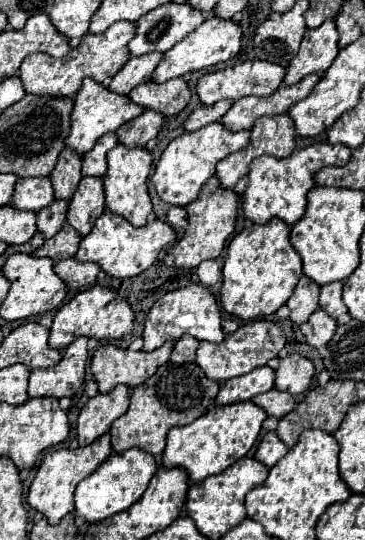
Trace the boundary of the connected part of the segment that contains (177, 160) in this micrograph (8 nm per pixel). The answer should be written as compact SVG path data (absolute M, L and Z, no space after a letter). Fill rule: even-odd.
M221 122L209 124L197 132L185 132L183 136L175 138L163 152L161 160L155 166L155 172L151 176L151 182L155 184L155 190L161 200L173 204L173 206L187 206L193 200L197 200L201 186L215 174L215 166L219 160L223 160L227 154L243 150L249 144L251 132L231 132Z

